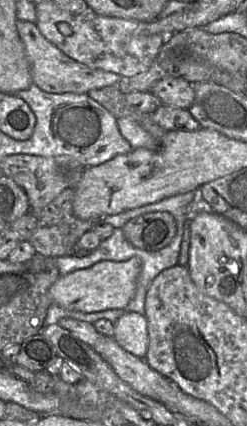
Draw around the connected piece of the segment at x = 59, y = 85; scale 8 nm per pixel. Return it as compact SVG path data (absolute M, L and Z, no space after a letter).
M17 20L16 28L30 63L33 84L45 92L87 94L91 90L116 86L123 79L116 73L93 69L68 57L42 35L36 23Z

